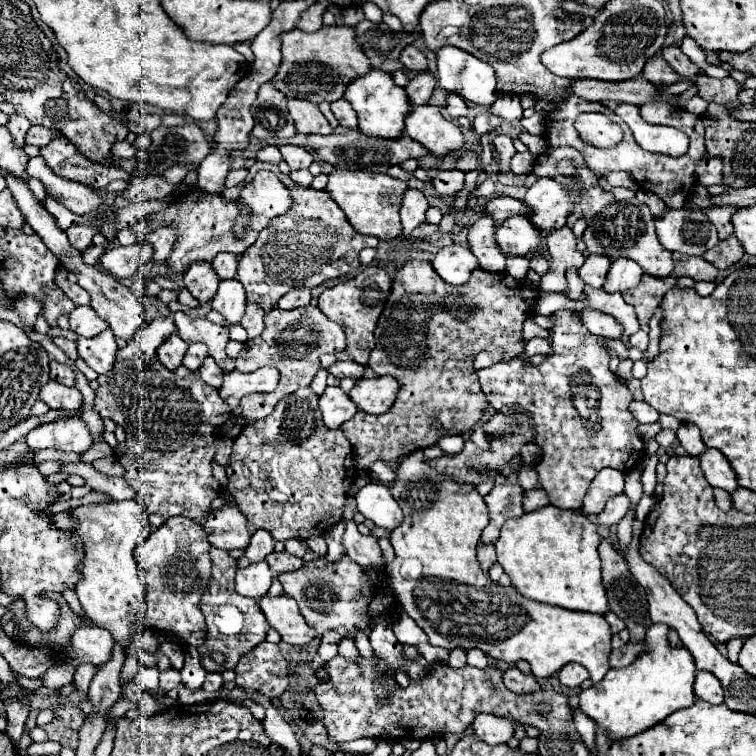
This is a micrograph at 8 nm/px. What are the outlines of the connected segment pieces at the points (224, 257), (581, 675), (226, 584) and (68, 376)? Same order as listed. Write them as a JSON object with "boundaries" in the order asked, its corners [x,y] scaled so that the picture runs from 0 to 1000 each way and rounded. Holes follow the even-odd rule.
{"boundaries":[[[[291,335],[280,345],[280,353],[283,353],[288,369],[310,369],[312,366],[312,351],[315,351],[315,340],[310,340],[304,335]]],[[[754,877],[754,880],[746,880],[738,890],[738,898],[746,909],[767,909],[770,901],[775,901],[780,893],[775,888],[775,882],[765,880],[765,877]]],[[[286,724],[278,726],[278,737],[280,737],[280,758],[278,758],[278,769],[275,769],[275,784],[270,784],[265,792],[265,808],[270,811],[270,819],[272,819],[272,843],[265,856],[265,877],[275,890],[280,890],[280,888],[294,890],[299,885],[310,885],[317,869],[328,866],[339,853],[344,853],[352,845],[357,827],[341,800],[341,795],[325,792],[310,782],[310,761],[315,753],[312,739],[307,739],[302,734],[302,729],[286,726]],[[283,858],[294,861],[302,869],[302,874],[291,882],[286,877],[280,877],[280,872],[278,872],[278,861],[283,861]]],[[[66,478],[66,501],[79,507],[79,509],[87,509],[87,512],[98,512],[98,488],[93,483],[82,483],[77,478]]]]}

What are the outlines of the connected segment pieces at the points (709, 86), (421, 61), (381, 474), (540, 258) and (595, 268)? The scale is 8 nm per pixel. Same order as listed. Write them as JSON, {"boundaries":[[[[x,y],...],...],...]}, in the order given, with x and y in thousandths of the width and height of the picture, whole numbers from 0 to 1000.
{"boundaries":[[[[923,99],[918,104],[918,112],[923,115],[923,126],[934,134],[944,134],[944,136],[955,136],[955,139],[968,139],[971,144],[976,144],[981,136],[976,131],[976,123],[984,118],[976,107],[971,107],[968,102],[960,104],[942,104],[937,99]]],[[[548,60],[537,61],[537,65],[532,67],[529,73],[529,81],[534,86],[537,94],[558,94],[563,91],[563,75],[558,67],[553,67]]],[[[497,610],[497,612],[489,618],[489,626],[492,626],[497,634],[508,636],[508,639],[521,636],[521,631],[524,631],[524,623],[519,623],[516,615],[511,615],[508,610]]],[[[704,335],[704,340],[701,340],[701,353],[712,361],[712,364],[720,364],[722,358],[725,358],[725,348],[720,348],[720,345],[725,345],[722,343],[722,337],[720,335]]],[[[778,337],[775,348],[765,356],[767,366],[772,374],[786,377],[786,380],[796,380],[802,361],[807,356],[807,343],[799,337]]]]}

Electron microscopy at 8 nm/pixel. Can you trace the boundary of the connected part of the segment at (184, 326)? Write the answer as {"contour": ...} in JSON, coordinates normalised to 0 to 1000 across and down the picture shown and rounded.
{"contour":[[[241,411],[230,414],[230,430],[235,435],[235,443],[246,454],[270,454],[275,456],[275,470],[288,480],[296,491],[310,491],[310,475],[299,470],[299,454],[302,454],[302,433],[280,427],[275,422],[251,422]]]}

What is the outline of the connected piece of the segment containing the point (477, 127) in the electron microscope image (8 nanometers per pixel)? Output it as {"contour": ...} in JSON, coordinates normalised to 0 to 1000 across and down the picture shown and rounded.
{"contour":[[[638,147],[635,152],[630,152],[630,155],[627,155],[627,176],[630,176],[630,179],[648,176],[648,173],[653,173],[661,163],[664,163],[664,157],[661,157],[661,155],[651,152],[648,147]]]}

